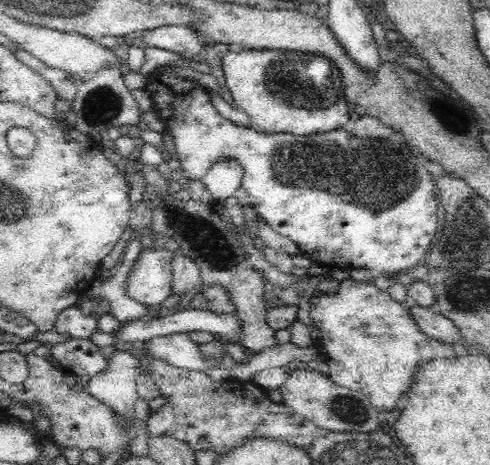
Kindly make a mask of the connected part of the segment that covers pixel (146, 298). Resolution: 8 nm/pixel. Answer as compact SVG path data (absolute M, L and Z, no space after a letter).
M159 242L151 249L144 249L136 262L134 262L130 274L128 274L126 280L128 281L128 288L126 288L128 296L144 306L155 306L158 308L158 304L171 294L171 261L173 258L173 252L165 250Z

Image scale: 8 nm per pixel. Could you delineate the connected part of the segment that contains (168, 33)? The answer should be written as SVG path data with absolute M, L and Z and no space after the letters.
M184 25L160 26L143 31L142 38L148 47L171 50L185 58L196 59L200 50L206 46L198 39L197 33L192 27Z

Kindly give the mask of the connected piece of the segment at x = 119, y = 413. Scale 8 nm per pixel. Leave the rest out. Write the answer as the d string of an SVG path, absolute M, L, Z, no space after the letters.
M112 350L107 357L104 370L89 380L86 389L96 400L112 407L116 417L123 418L124 425L130 425L139 398L136 378L142 374L142 364L127 351Z

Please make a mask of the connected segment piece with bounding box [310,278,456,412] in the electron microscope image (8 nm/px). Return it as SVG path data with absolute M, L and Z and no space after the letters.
M349 278L340 283L334 294L314 295L310 317L320 329L317 344L329 366L328 378L338 386L366 395L378 412L393 410L400 395L408 393L420 362L456 356L450 343L424 334L408 308L373 283Z

